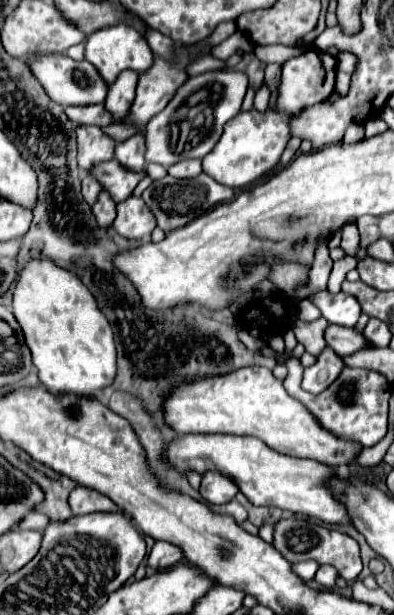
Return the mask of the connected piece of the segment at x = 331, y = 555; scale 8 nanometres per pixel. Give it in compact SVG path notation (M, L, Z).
M292 518L282 520L274 526L274 548L288 560L288 562L302 562L302 560L316 560L318 564L332 564L338 568L340 576L352 584L358 574L362 572L362 560L360 560L360 546L354 538L348 534L342 534L338 530L328 530L320 524L310 524L308 520Z

